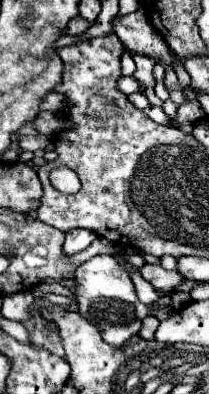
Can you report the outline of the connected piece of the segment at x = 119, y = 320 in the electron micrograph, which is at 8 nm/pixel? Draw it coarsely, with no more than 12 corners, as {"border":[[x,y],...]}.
{"border":[[111,255],[75,271],[77,311],[119,347],[149,307]]}

